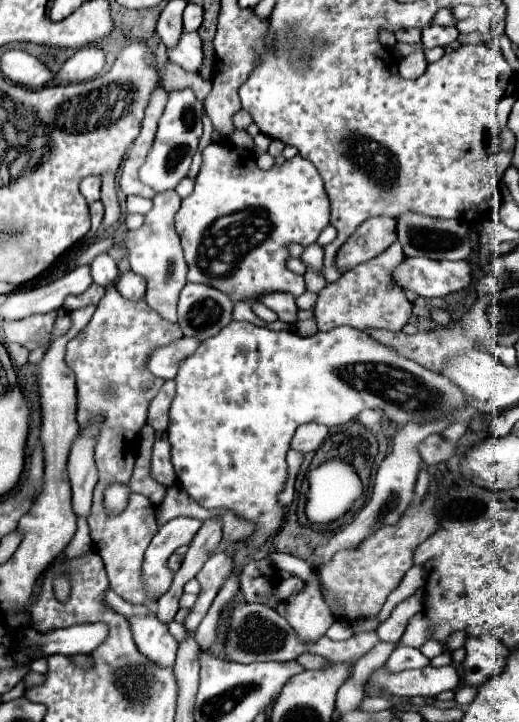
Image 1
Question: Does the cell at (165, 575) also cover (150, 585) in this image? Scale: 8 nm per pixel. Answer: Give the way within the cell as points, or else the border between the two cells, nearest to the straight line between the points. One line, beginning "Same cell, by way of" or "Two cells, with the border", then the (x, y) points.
Same cell, by way of (159, 582)

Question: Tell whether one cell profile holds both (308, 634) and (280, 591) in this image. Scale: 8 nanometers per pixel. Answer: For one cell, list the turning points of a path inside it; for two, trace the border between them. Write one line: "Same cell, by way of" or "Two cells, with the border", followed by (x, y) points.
Two cells, with the border (281, 602), (283, 600), (287, 600), (287, 598), (296, 596), (297, 594), (299, 594), (299, 592), (302, 592), (306, 588), (306, 583)

